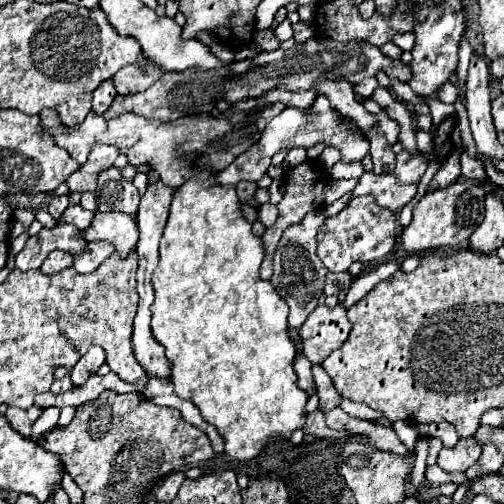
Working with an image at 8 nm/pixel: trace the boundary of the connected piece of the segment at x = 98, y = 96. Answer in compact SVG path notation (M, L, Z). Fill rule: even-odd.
M107 80L107 84L101 84L93 92L93 112L97 116L103 116L109 110L109 106L113 104L115 96L117 96L117 92L115 92L115 86L113 86L113 80Z

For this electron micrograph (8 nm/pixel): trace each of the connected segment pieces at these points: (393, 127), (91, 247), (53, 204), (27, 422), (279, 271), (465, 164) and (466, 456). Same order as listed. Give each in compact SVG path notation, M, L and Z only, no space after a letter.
M379 114L379 130L387 136L389 144L397 142L399 136L399 124L395 120L391 120L387 114Z
M101 240L101 242L87 242L85 250L75 256L73 268L77 272L81 272L81 274L93 272L111 254L111 250L115 250L111 242L105 242L105 240Z
M53 196L53 200L49 202L49 208L47 210L57 220L67 206L69 206L69 196Z
M7 408L5 417L9 420L9 424L23 436L31 436L31 426L33 422L41 416L43 408L27 408L27 410L21 410L21 408Z
M319 210L319 212L311 212L311 216L303 218L301 224L287 228L283 232L283 240L277 246L277 252L275 252L275 258L273 258L275 272L273 272L271 284L275 284L275 290L289 304L289 326L295 328L295 330L317 308L319 298L323 296L327 268L323 266L323 262L317 256L317 240L315 240L317 230L323 222L325 222L325 216L323 216L323 210Z
M461 152L461 172L465 178L475 178L475 180L485 180L485 168L481 160L471 160L467 152Z
M473 436L461 438L455 448L443 448L439 452L437 464L445 472L465 472L469 466L473 466L481 456L481 444L475 442Z

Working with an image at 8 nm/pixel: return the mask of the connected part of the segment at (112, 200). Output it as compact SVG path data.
M111 166L107 168L107 172L103 172L99 176L97 182L97 206L99 210L111 210L111 212L125 212L129 216L137 216L137 208L139 208L139 192L137 188L123 180L121 170Z

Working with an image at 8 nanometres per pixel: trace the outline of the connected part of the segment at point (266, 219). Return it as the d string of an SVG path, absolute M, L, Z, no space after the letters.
M263 204L259 208L259 220L265 224L265 226L273 226L278 218L278 208L273 204Z

